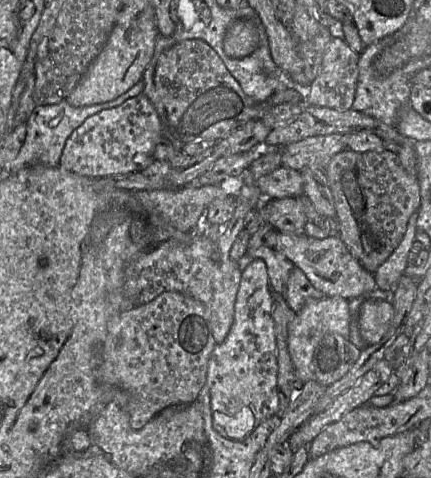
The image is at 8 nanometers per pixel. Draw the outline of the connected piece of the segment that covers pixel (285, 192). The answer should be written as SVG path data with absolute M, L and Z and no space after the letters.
M279 167L260 177L256 183L265 198L298 198L303 195L303 179L298 170Z

